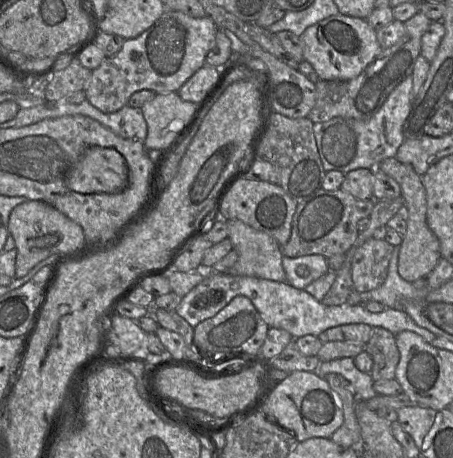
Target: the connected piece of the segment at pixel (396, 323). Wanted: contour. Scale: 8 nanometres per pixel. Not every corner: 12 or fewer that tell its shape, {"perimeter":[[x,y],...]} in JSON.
{"perimeter":[[205,271],[176,313],[192,327],[236,296],[293,339],[344,324],[437,338],[403,310],[326,306],[287,282]]}

